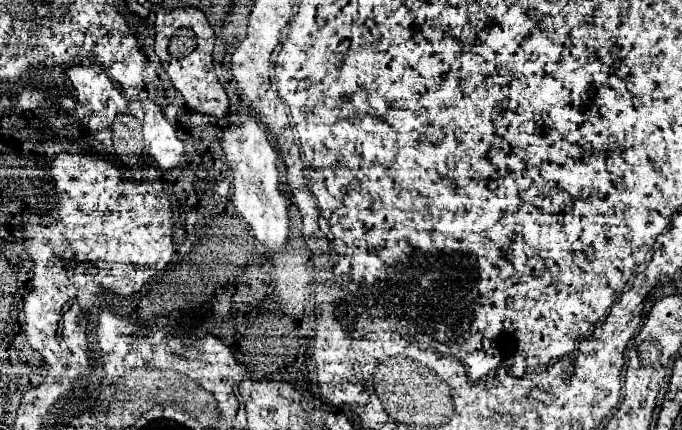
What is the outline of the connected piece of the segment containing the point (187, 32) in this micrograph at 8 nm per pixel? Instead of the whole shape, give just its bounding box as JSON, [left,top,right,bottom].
[155,7,229,119]

